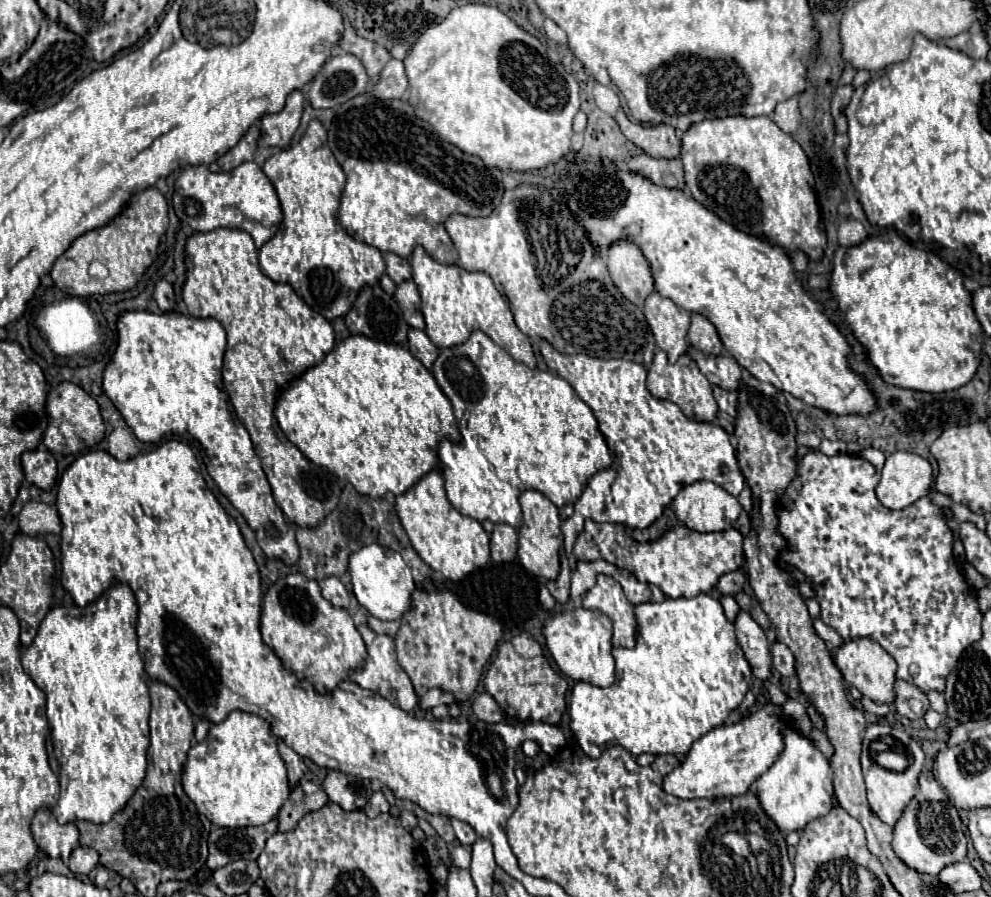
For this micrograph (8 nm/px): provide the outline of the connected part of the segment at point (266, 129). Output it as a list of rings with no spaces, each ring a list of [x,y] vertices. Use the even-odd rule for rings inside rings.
[[[300,90],[290,92],[282,112],[264,116],[260,120],[262,122],[262,128],[260,128],[262,136],[260,136],[258,144],[264,146],[264,148],[270,148],[270,146],[286,148],[290,144],[298,124],[300,124],[302,110],[304,110],[304,96],[302,96],[302,92]]]

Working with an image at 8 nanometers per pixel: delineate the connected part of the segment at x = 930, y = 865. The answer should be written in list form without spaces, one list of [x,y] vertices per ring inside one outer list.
[[[922,770],[918,778],[918,792],[906,804],[906,810],[902,810],[902,818],[898,818],[894,826],[892,850],[912,870],[934,876],[944,866],[962,862],[966,858],[966,836],[962,830],[962,820],[956,814],[954,804],[948,800],[944,788],[934,780],[934,774],[930,770]]]

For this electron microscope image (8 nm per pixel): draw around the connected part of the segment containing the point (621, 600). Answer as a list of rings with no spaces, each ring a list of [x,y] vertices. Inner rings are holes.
[[[598,574],[596,586],[586,592],[582,606],[596,608],[612,620],[614,624],[612,646],[624,646],[624,648],[634,646],[636,618],[632,614],[632,604],[626,600],[621,585],[612,576]]]

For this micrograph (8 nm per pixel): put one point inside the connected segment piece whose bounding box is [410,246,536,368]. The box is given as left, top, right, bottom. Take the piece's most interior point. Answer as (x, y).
(454, 301)

